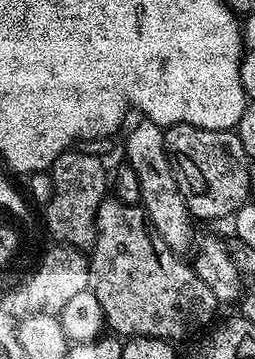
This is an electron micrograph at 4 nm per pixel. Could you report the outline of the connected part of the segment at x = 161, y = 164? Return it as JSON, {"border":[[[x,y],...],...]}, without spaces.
{"border":[[[141,121],[128,135],[124,143],[124,151],[128,154],[127,162],[132,165],[138,177],[140,186],[140,200],[149,221],[156,231],[166,241],[166,245],[178,256],[184,257],[193,250],[192,239],[193,220],[190,218],[188,204],[184,203],[175,183],[175,173],[172,169],[172,160],[168,157],[168,150],[164,147],[164,131],[155,123]]]}

